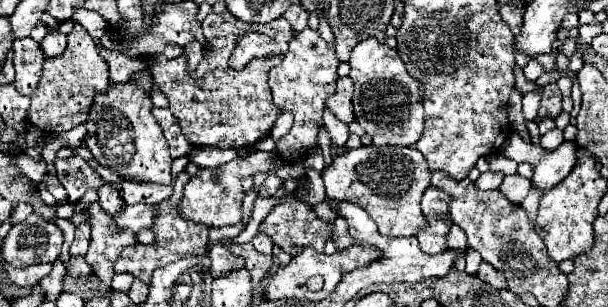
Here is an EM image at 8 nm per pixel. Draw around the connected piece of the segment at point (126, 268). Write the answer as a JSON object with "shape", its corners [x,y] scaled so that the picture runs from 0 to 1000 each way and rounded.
{"shape":[[[309,560],[293,567],[293,580],[286,586],[286,625],[283,625],[283,638],[273,645],[270,658],[263,658],[263,691],[260,691],[260,710],[257,710],[257,723],[250,736],[250,756],[257,762],[253,788],[247,801],[224,795],[224,801],[204,808],[197,827],[197,840],[188,860],[191,886],[214,886],[217,899],[224,899],[230,912],[247,919],[250,886],[257,873],[263,873],[263,866],[273,866],[276,853],[289,853],[289,847],[306,840],[313,827],[339,827],[342,743],[329,736],[329,730],[319,730],[319,723],[309,723],[309,717],[296,710],[296,697],[293,697],[293,664],[298,658],[299,619],[303,619],[303,599],[309,593],[309,580],[313,580]]]}

